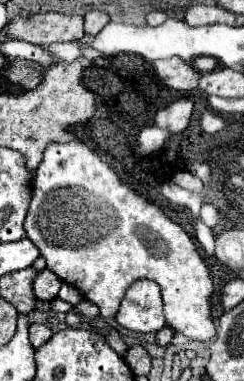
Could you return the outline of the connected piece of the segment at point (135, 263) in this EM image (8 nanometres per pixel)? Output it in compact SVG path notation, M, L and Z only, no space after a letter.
M50 142L36 170L32 188L34 196L24 224L26 236L38 246L40 254L48 262L48 268L60 280L78 288L86 300L96 304L104 318L118 312L126 290L136 280L148 278L154 280L162 290L164 318L170 328L196 342L208 342L216 336L210 302L214 284L190 234L180 224L164 216L160 206L144 200L140 194L132 192L132 188L122 184L116 172L84 142Z

